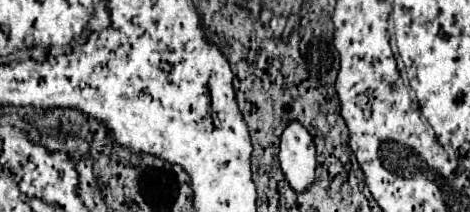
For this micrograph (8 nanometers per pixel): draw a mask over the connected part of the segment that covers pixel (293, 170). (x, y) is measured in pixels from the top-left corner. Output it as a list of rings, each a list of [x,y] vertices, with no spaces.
[[[291,122],[285,128],[279,146],[279,162],[285,180],[295,192],[303,194],[311,188],[317,168],[315,144],[311,134],[299,122]]]

